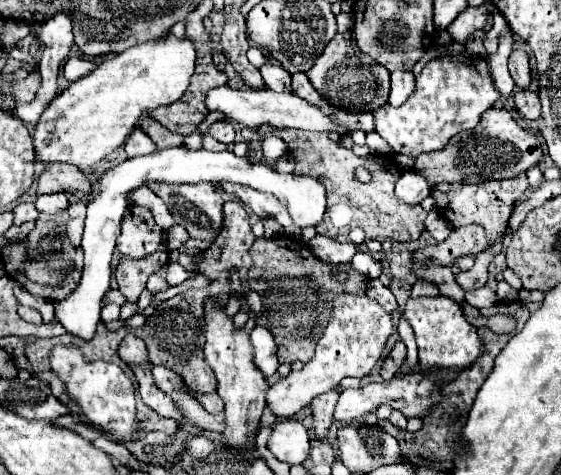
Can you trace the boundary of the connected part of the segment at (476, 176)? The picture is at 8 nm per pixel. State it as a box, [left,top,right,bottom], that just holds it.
[413,108,543,186]

